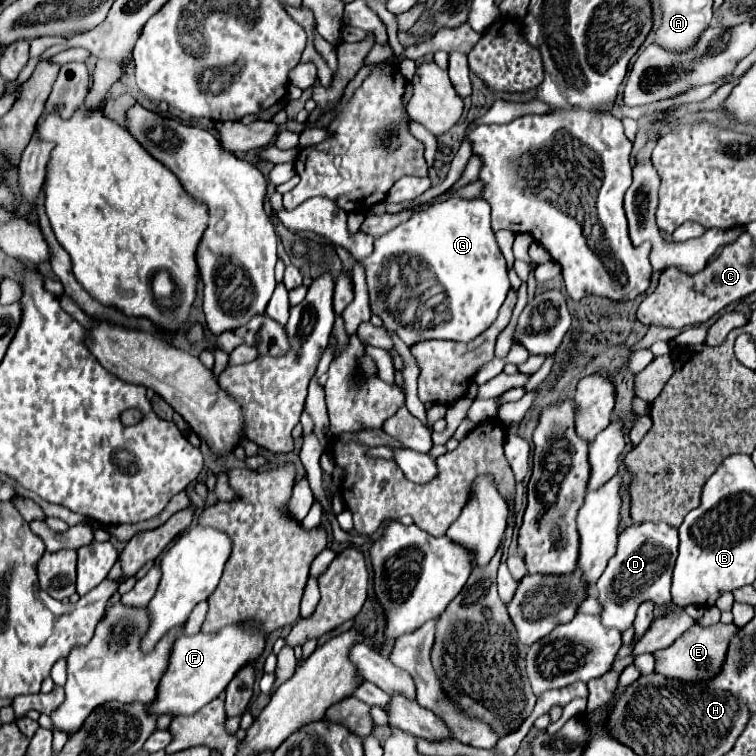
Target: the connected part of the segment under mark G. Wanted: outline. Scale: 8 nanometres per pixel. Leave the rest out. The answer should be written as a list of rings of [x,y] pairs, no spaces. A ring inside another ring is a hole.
[[[448,199],[432,205],[428,211],[416,213],[406,223],[378,237],[374,241],[374,253],[362,259],[362,263],[368,275],[372,313],[380,315],[384,327],[398,333],[406,345],[414,345],[424,339],[450,339],[462,343],[472,341],[496,321],[498,309],[510,291],[506,289],[506,259],[490,225],[490,205],[482,199]],[[434,285],[442,287],[442,297],[422,299],[422,293]],[[406,313],[414,313],[414,319],[408,319]]]

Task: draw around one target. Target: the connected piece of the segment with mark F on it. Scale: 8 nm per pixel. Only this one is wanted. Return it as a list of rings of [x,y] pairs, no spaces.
[[[232,625],[208,635],[178,635],[170,651],[168,669],[160,679],[156,699],[146,705],[146,711],[150,715],[194,715],[224,691],[242,665],[254,661],[262,653],[264,639],[266,635],[252,627],[248,629],[248,625]]]

